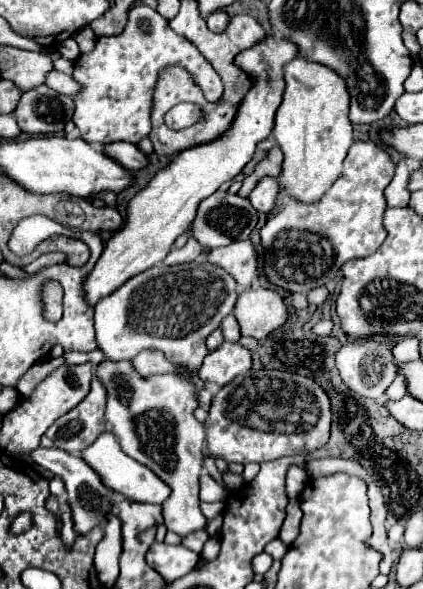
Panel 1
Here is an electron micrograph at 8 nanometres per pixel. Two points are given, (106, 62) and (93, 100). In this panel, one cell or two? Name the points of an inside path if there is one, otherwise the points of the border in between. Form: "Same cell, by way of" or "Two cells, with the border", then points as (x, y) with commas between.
Same cell, by way of (103, 82)

